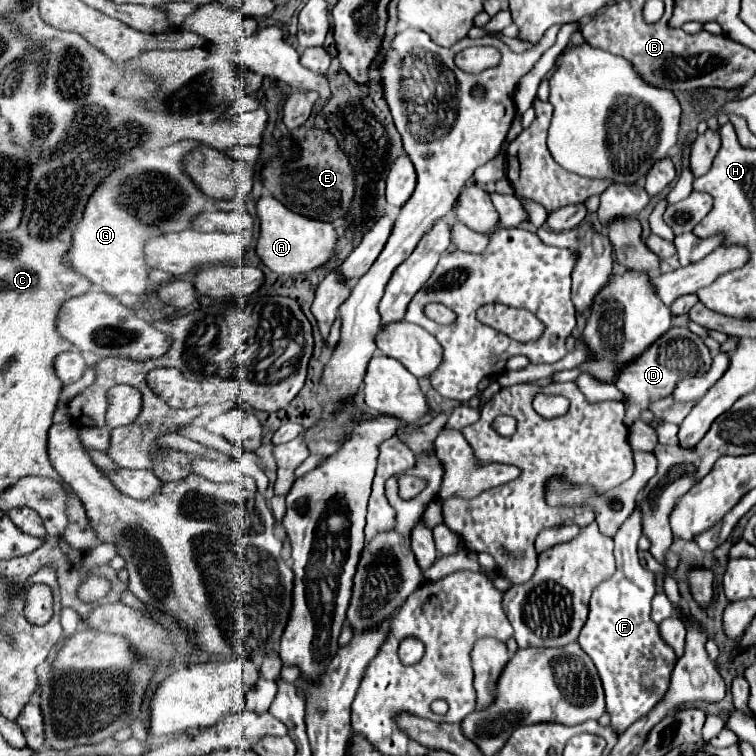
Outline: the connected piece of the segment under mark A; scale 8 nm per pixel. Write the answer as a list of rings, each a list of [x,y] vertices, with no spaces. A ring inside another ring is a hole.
[[[267,193],[255,201],[255,209],[259,217],[259,235],[257,235],[255,253],[261,259],[261,263],[271,271],[285,275],[307,273],[323,265],[333,255],[337,235],[331,223],[293,213]]]

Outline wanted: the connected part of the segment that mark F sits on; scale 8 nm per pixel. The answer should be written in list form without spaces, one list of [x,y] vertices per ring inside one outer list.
[[[635,511],[623,527],[615,535],[615,561],[617,561],[617,573],[603,581],[591,595],[591,607],[589,607],[589,617],[581,629],[581,635],[577,643],[581,649],[593,659],[599,677],[603,681],[605,697],[607,697],[607,711],[611,715],[611,727],[617,733],[623,733],[631,723],[647,715],[665,695],[669,687],[669,677],[673,671],[673,665],[677,661],[675,653],[671,647],[667,647],[659,635],[657,625],[651,621],[649,611],[651,611],[651,599],[655,595],[655,575],[641,567],[639,557],[637,557],[637,541],[641,537],[641,515]]]

